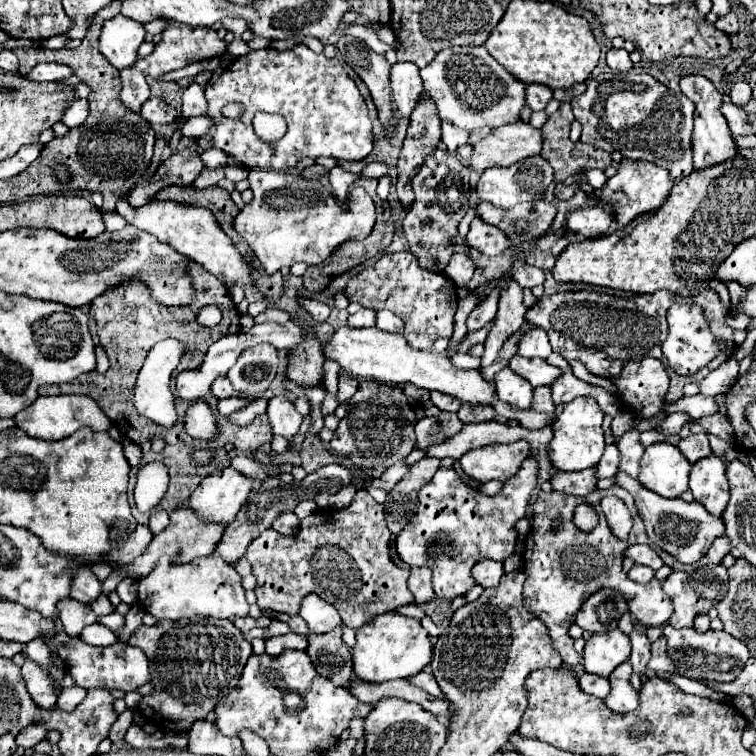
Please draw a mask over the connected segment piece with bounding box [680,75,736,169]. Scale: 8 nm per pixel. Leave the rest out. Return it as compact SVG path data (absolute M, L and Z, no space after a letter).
M686 75L680 79L680 91L696 105L694 111L694 131L692 131L692 153L694 153L694 167L710 167L714 163L722 163L736 155L736 145L726 125L726 119L720 113L722 93L712 85L710 79L702 75Z

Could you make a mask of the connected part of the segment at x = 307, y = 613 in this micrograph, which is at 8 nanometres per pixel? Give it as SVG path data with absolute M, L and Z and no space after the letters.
M314 593L304 597L298 615L308 623L310 633L328 633L342 623L342 619L338 617L338 611Z

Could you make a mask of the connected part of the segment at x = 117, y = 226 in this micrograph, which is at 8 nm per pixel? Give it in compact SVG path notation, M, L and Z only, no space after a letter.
M104 213L104 223L106 223L106 231L120 231L124 229L128 223L116 215L116 213Z

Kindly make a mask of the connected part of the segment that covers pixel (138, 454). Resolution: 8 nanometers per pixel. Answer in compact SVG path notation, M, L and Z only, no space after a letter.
M125 438L122 441L124 454L132 467L138 466L142 459L142 451L138 445Z

